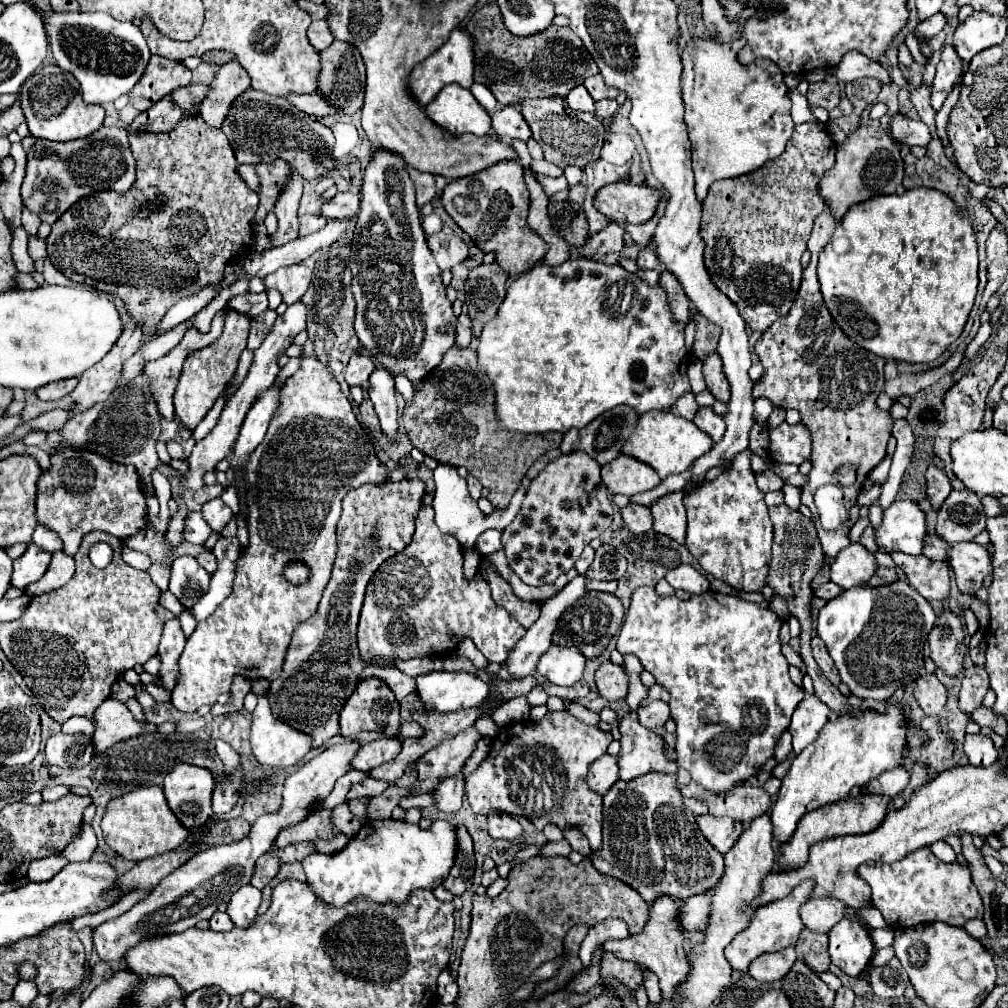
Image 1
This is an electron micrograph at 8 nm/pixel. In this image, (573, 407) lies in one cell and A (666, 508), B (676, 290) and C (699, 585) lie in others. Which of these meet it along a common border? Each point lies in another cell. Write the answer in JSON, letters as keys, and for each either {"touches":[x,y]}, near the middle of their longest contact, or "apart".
{"A":"apart","B":{"touches":[670,308]},"C":"apart"}

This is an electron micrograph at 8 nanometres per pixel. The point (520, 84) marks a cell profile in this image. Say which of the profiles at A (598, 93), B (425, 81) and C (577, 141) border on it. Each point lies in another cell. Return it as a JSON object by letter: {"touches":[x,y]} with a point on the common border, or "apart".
{"A":{"touches":[588,77]},"B":{"touches":[474,51]},"C":{"touches":[542,96]}}

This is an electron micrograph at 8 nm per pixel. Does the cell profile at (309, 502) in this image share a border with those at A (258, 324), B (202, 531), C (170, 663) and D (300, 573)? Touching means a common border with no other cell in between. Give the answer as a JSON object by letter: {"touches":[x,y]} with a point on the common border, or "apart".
{"A":"apart","B":"apart","C":{"touches":[178,664]},"D":{"touches":[292,583]}}

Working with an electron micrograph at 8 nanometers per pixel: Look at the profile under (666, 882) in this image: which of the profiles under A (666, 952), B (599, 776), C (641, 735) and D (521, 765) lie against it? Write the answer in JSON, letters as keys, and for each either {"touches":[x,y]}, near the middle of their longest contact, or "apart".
{"A":{"touches":[667,895]},"B":{"touches":[610,787]},"C":{"touches":[648,773]},"D":{"touches":[601,826]}}

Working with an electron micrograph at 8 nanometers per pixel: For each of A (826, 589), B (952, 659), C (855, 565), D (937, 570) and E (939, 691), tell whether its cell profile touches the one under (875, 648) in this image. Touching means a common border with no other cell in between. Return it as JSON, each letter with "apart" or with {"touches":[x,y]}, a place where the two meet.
{"A":{"touches":[836,595]},"B":{"touches":[929,632]},"C":{"touches":[855,586]},"D":{"touches":[918,592]},"E":{"touches":[917,679]}}

